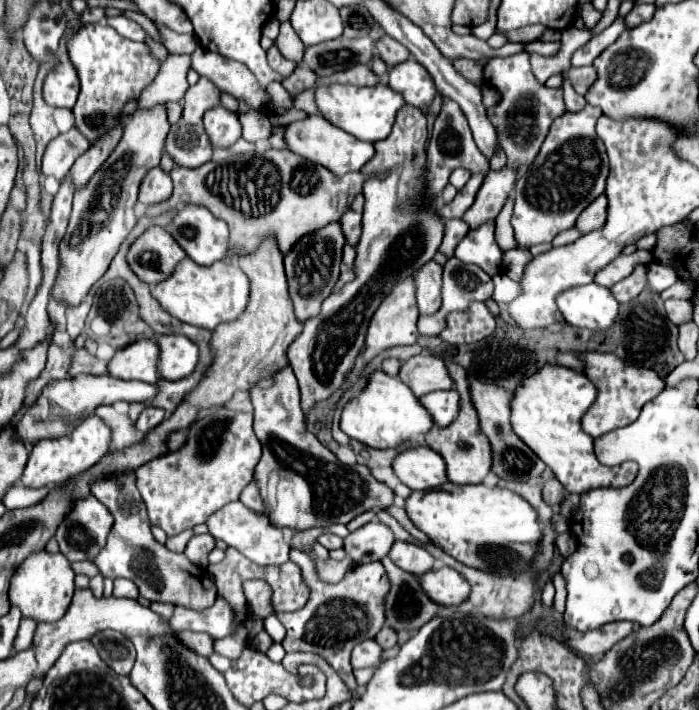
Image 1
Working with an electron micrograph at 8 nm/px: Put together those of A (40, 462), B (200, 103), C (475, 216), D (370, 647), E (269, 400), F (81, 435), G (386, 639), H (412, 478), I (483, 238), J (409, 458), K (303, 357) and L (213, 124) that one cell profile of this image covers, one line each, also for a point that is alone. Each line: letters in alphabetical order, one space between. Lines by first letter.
A F
B
C
D
E
G
H J
I
K
L

